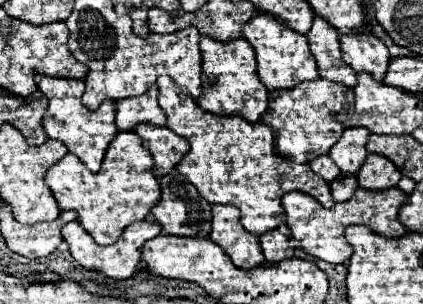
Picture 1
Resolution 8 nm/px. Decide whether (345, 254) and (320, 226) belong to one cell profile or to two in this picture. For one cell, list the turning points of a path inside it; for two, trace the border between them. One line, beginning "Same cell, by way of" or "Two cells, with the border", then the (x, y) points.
Same cell, by way of (341, 255), (328, 242)

